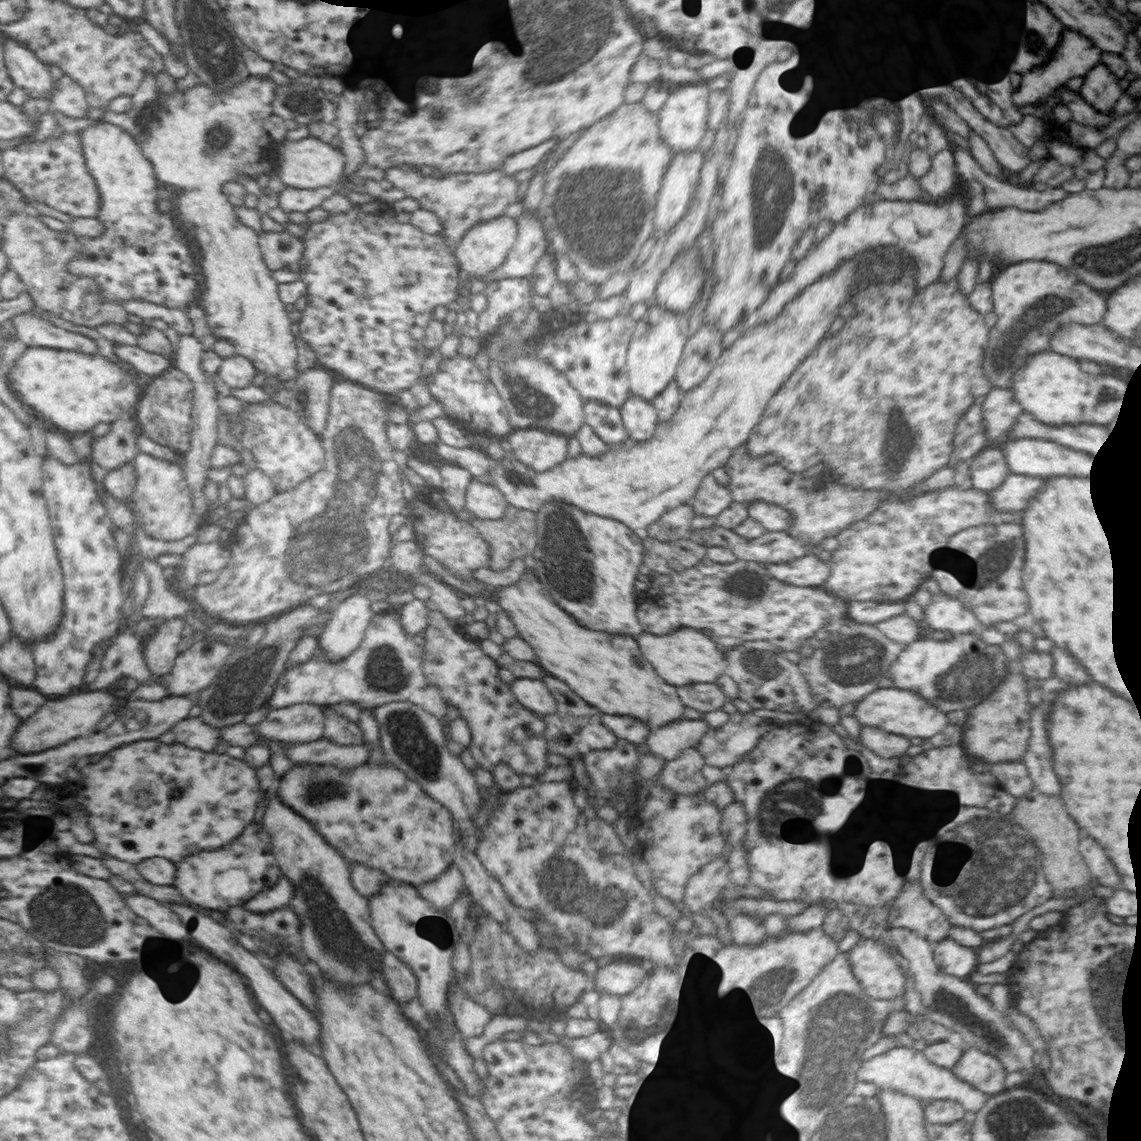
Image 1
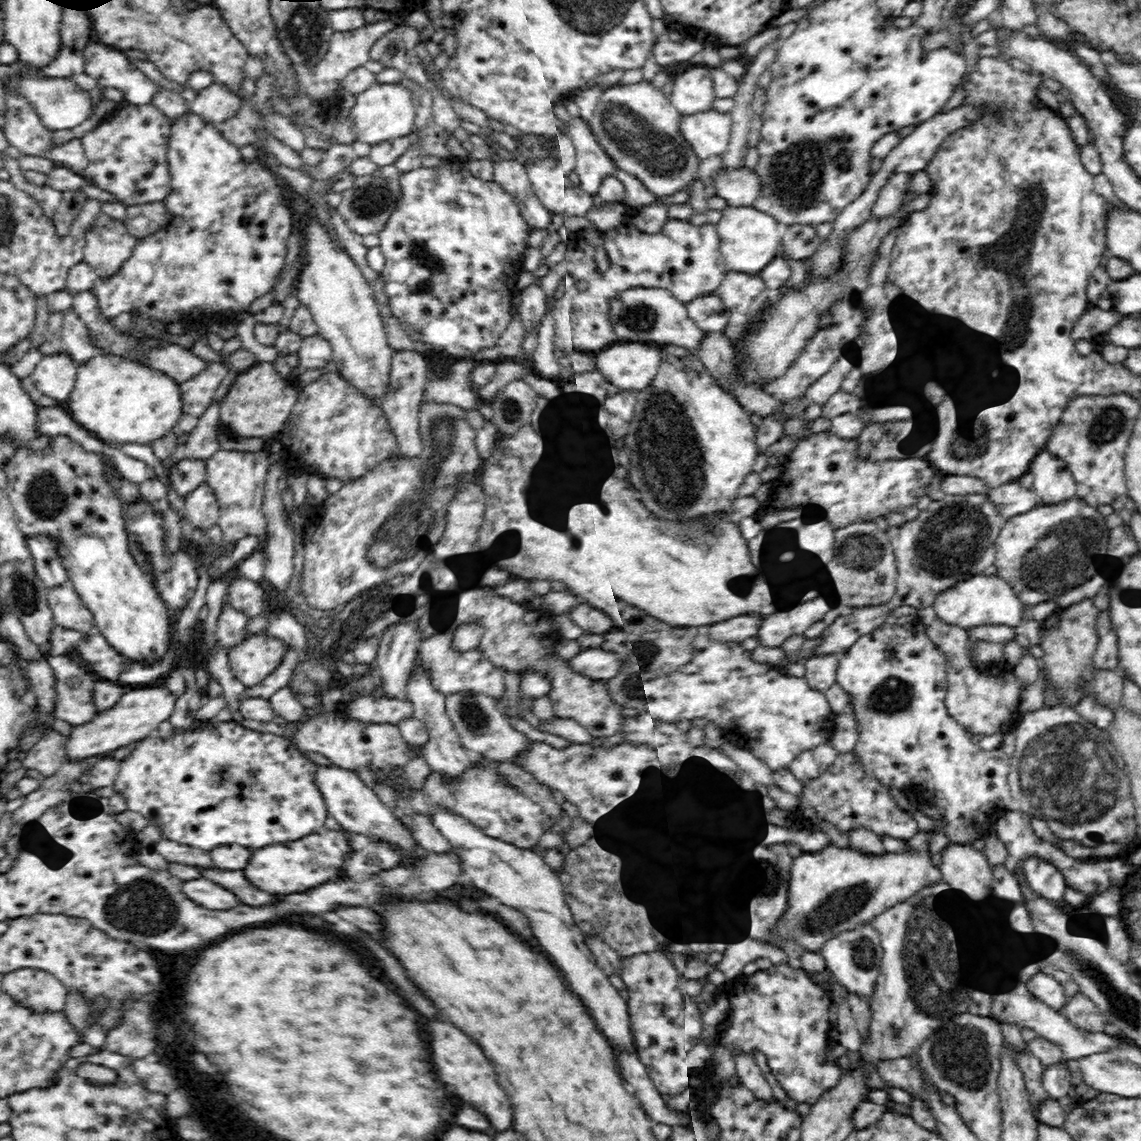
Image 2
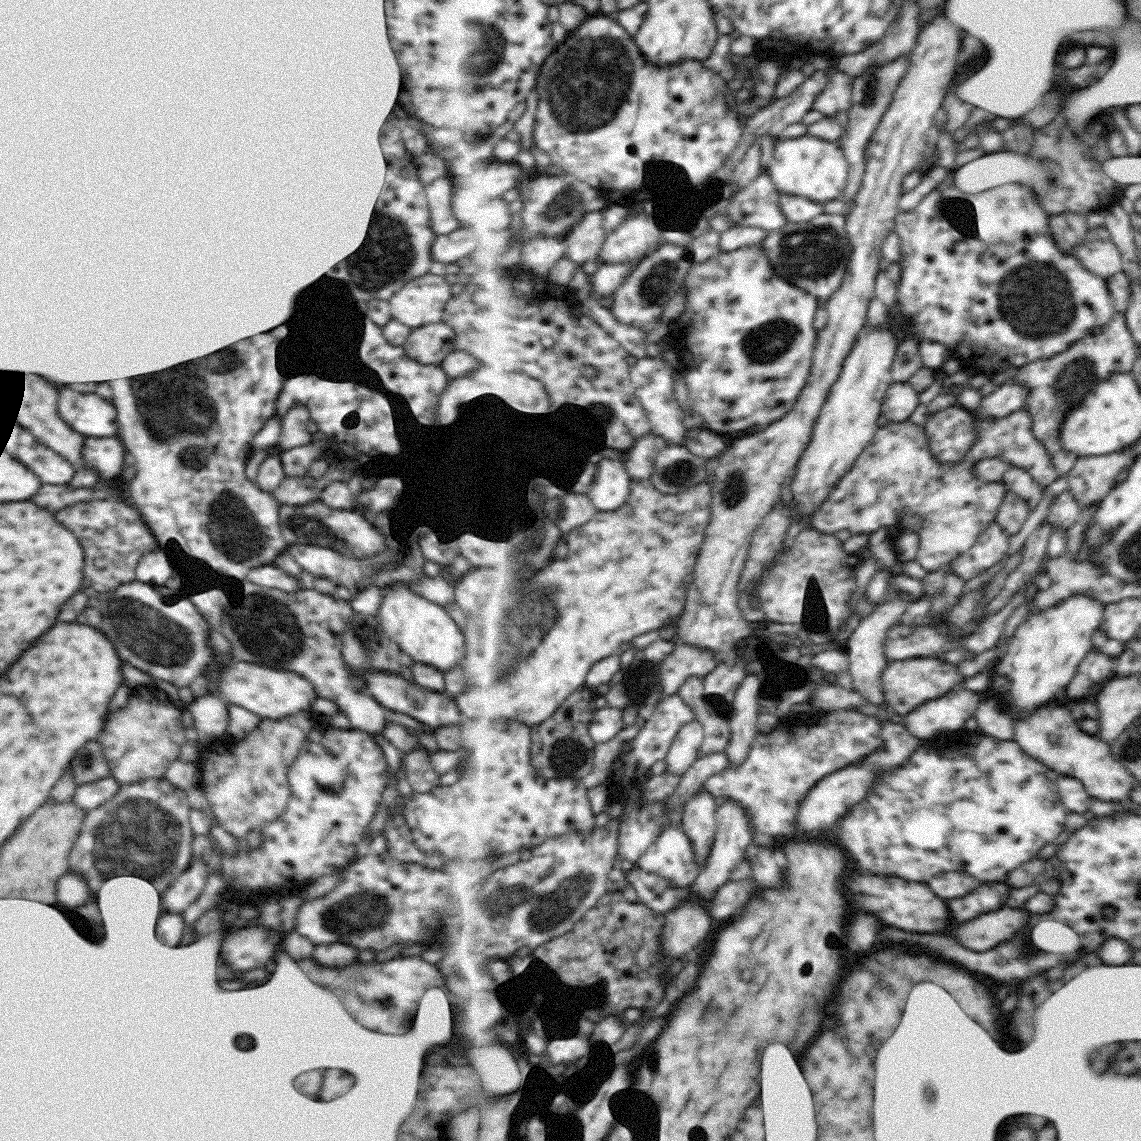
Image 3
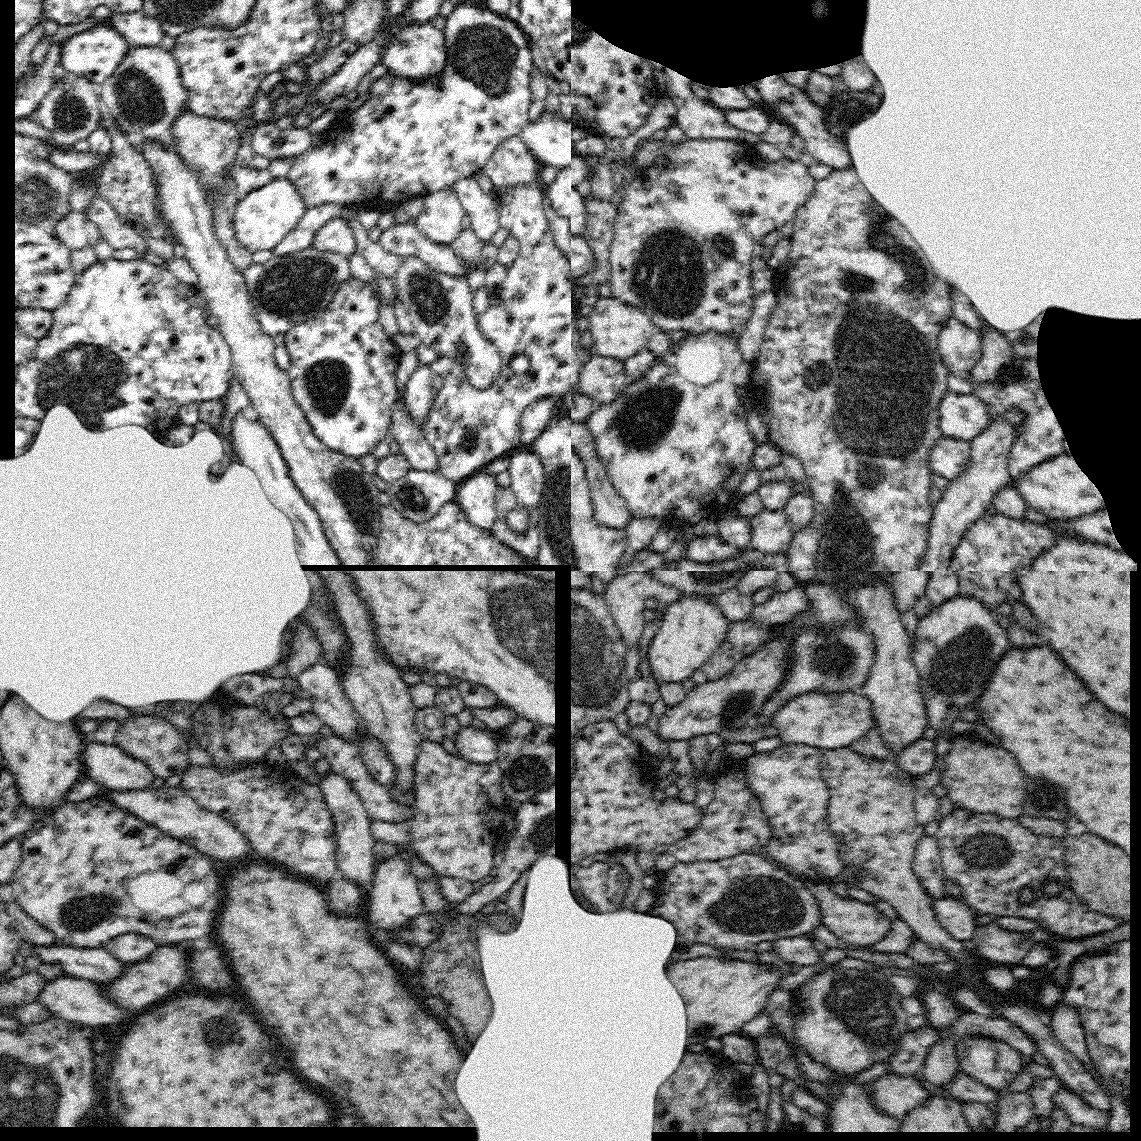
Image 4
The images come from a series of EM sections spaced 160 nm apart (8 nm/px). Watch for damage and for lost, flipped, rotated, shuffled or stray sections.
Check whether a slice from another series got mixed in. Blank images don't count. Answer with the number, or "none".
none

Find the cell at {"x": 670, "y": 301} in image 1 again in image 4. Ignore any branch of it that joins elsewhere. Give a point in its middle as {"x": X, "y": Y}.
{"x": 576, "y": 257}

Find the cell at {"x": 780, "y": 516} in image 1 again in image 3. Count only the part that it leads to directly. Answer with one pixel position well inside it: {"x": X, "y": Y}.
{"x": 271, "y": 472}

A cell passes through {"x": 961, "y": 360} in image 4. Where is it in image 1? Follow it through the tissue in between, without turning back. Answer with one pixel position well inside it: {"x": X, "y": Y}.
{"x": 1052, "y": 387}

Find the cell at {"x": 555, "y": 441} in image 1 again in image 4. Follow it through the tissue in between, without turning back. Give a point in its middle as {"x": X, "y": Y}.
{"x": 526, "y": 470}

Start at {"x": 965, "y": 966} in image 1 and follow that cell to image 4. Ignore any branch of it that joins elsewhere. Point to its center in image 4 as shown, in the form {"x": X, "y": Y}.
{"x": 955, "y": 916}

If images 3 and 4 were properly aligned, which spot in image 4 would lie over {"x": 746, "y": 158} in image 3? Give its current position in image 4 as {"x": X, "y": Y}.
{"x": 332, "y": 171}

